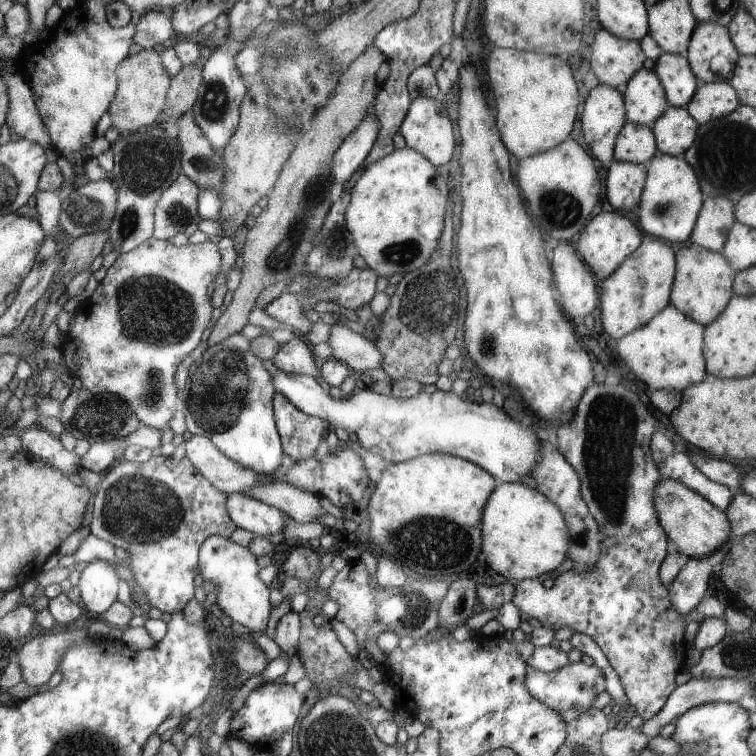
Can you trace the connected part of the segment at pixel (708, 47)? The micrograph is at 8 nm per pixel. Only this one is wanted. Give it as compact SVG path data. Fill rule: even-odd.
M698 22L686 57L700 83L723 80L716 72L712 72L712 58L720 52L732 64L732 68L738 64L740 54L730 30L718 22Z

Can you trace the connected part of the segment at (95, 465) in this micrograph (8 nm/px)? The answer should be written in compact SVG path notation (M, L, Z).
M112 438L106 442L97 442L90 446L89 450L80 457L80 466L104 474L115 462L124 457L124 452L129 446L124 442L126 438Z

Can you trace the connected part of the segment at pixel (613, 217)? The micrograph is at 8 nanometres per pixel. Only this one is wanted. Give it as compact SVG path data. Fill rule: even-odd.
M618 211L600 212L580 233L578 250L580 250L581 257L584 258L584 262L592 267L592 272L603 281L610 277L618 266L639 248L640 240L642 240L640 230L628 218L620 216Z

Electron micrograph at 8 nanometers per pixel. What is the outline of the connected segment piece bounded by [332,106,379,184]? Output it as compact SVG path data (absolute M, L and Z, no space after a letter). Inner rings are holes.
M372 106L363 124L339 146L335 154L332 168L334 184L344 184L356 176L359 172L358 168L362 166L372 146L378 140L378 136L379 118L376 118Z

